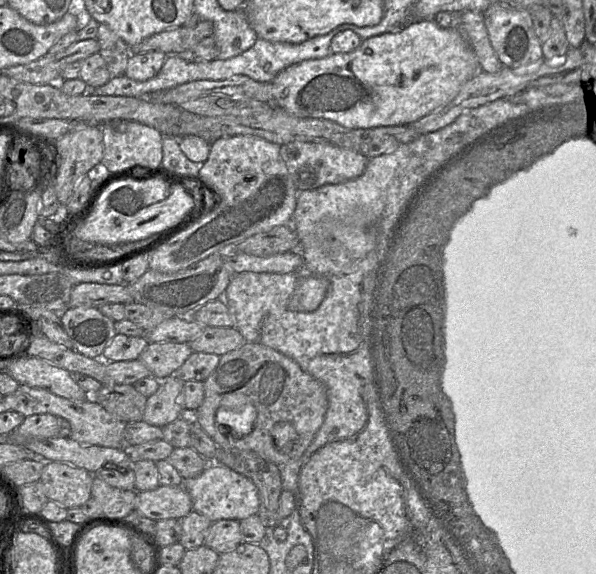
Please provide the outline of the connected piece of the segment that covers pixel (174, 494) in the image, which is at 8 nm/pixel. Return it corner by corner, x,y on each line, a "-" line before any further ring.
159,485
153,490
138,492
136,510
155,521
181,520
192,511
192,501
183,486

